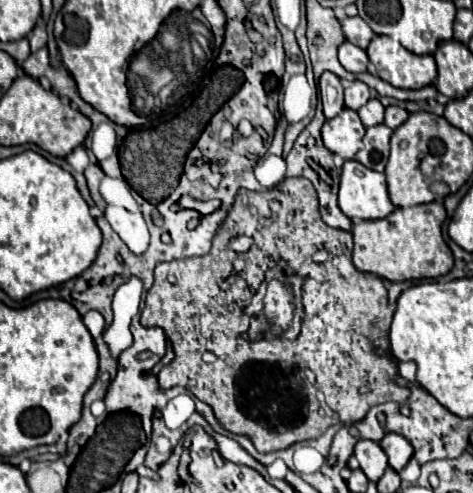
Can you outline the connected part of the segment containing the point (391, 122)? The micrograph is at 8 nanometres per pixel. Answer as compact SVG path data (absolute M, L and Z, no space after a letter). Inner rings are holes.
M398 105L386 107L386 121L384 121L384 123L386 123L390 129L396 129L396 127L402 125L406 119L408 119L408 111L406 111L406 109L402 109L402 107L398 107Z

